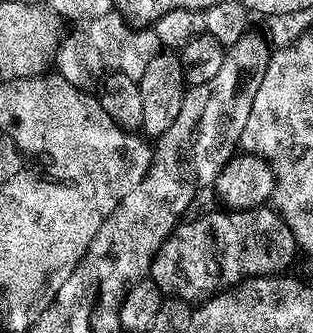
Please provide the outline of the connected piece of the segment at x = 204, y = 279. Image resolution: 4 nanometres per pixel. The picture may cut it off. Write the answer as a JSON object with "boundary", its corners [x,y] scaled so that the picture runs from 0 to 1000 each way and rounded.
{"boundary":[[[875,625],[690,634],[642,658],[588,661],[562,676],[482,784],[476,832],[530,889],[636,910],[687,889],[690,880],[709,880],[719,868],[767,856],[802,832],[875,832],[914,823],[927,811],[917,805],[927,802],[930,781],[936,781],[933,796],[946,781],[942,760],[949,763],[949,739],[936,718],[936,694],[923,694],[923,682]]]}

